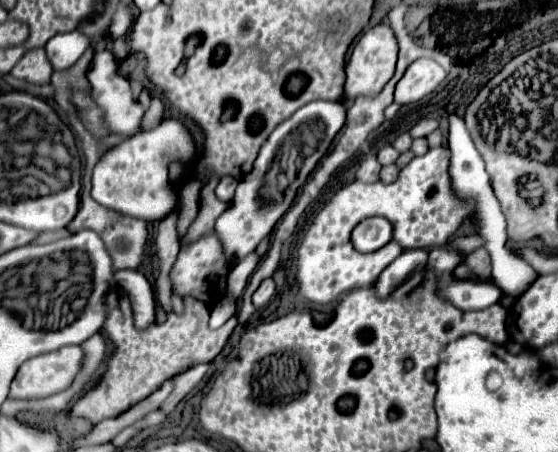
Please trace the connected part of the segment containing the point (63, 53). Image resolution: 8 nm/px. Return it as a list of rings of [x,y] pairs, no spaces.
[[[79,30],[57,34],[45,46],[53,70],[65,70],[73,66],[87,48],[89,48],[89,38],[85,38],[85,34],[81,34]]]

